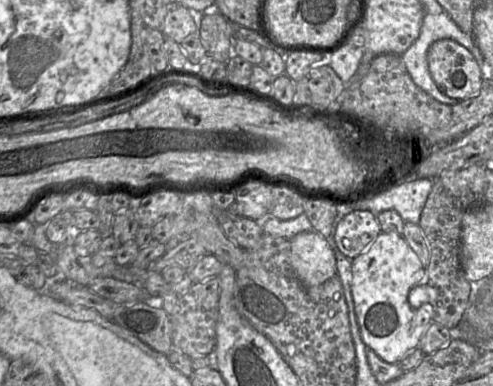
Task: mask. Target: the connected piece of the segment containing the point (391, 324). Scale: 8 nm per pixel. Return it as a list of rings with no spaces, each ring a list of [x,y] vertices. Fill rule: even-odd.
[[[381,232],[372,245],[364,253],[352,260],[352,295],[355,313],[360,327],[361,337],[368,349],[372,349],[382,360],[390,364],[397,364],[409,351],[419,347],[420,340],[427,327],[433,321],[433,306],[429,302],[428,288],[424,284],[426,269],[422,266],[416,254],[412,251],[401,234],[394,232]]]

